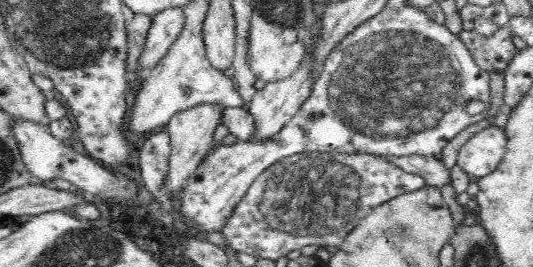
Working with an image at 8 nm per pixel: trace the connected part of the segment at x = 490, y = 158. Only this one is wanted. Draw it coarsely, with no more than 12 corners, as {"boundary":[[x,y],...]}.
{"boundary":[[495,124],[475,134],[456,164],[472,179],[503,161],[507,136]]}

